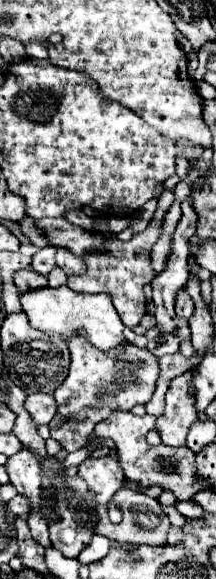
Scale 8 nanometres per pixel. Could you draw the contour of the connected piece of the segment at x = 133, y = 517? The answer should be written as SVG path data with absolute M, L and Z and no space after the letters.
M121 487L113 499L109 501L109 505L117 505L123 513L123 521L119 525L111 525L107 529L99 529L97 533L107 535L113 541L119 543L143 543L143 545L167 545L167 531L171 529L169 517L159 509L159 501L131 489L131 487Z

